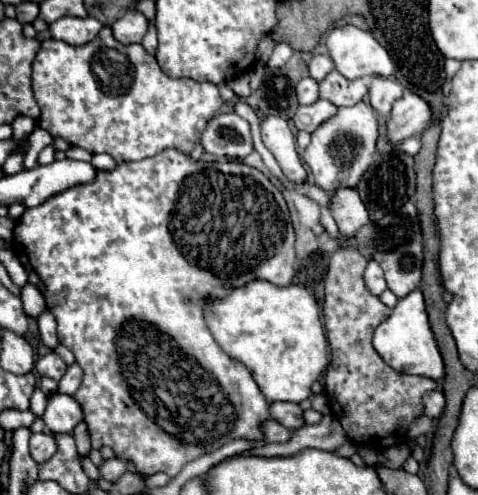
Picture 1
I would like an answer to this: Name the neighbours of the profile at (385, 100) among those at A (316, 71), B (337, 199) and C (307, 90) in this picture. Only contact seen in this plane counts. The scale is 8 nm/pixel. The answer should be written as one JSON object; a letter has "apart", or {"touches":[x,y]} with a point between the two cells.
{"A":"apart","B":"apart","C":"apart"}

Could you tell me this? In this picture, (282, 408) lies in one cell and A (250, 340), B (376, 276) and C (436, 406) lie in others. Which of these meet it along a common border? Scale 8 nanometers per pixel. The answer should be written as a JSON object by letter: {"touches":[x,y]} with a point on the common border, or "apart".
{"A":{"touches":[284,401]},"B":"apart","C":"apart"}

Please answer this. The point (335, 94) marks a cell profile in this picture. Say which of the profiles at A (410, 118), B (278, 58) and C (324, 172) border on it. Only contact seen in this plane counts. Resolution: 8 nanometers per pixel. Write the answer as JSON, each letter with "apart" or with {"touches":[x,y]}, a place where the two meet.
{"A":"apart","B":"apart","C":{"touches":[352,105]}}

